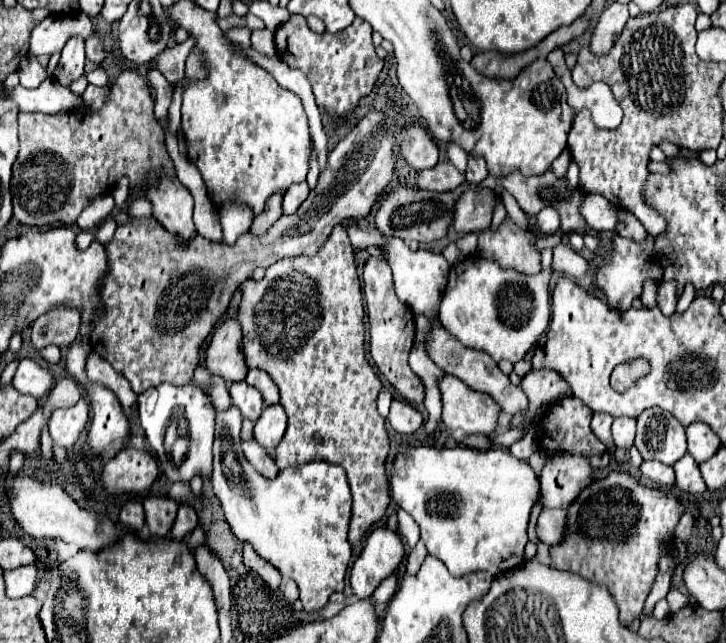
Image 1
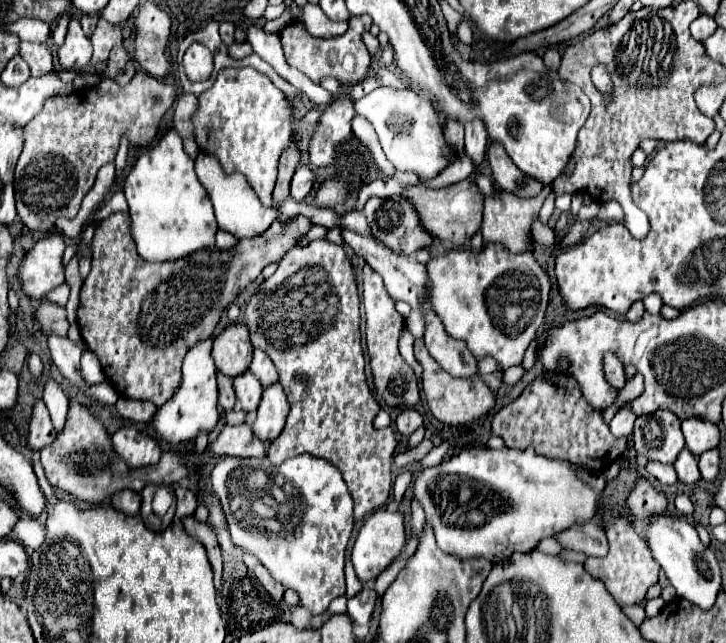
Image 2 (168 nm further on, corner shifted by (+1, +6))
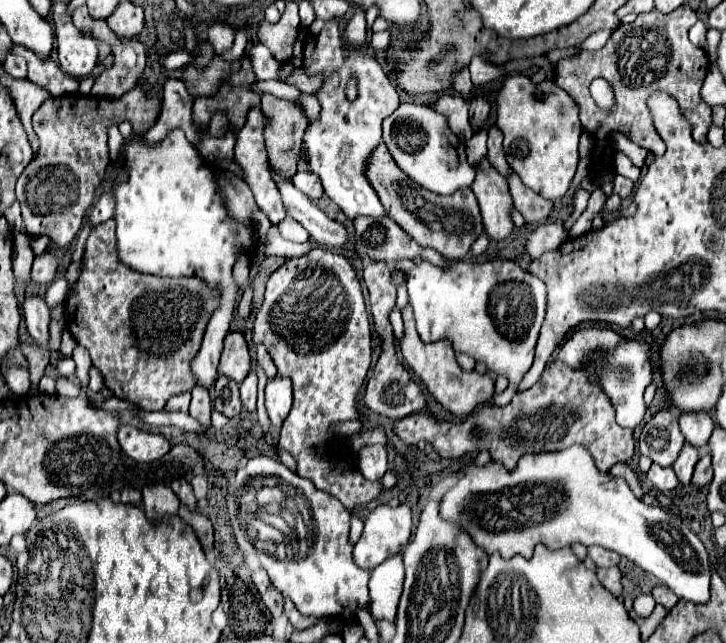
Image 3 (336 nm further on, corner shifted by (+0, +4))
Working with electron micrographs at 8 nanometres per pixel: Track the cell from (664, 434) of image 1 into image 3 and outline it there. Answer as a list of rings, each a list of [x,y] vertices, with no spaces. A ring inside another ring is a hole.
[[[659,411],[649,423],[645,423],[639,437],[641,455],[649,457],[661,467],[673,465],[685,439],[677,425],[673,411]]]

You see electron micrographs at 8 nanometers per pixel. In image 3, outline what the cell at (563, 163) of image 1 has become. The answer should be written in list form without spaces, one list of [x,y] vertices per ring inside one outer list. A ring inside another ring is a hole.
[[[483,157],[477,167],[477,177],[471,185],[483,215],[483,227],[491,239],[505,239],[513,231],[513,223],[509,217],[509,209],[513,207],[513,199],[509,193],[507,179],[493,169],[487,157]]]

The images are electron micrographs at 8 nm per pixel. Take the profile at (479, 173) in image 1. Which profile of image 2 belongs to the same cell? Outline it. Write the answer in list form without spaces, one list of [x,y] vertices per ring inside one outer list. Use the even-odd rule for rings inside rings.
[[[470,121],[466,123],[466,155],[474,165],[480,165],[484,161],[488,147],[488,137],[482,121]]]

